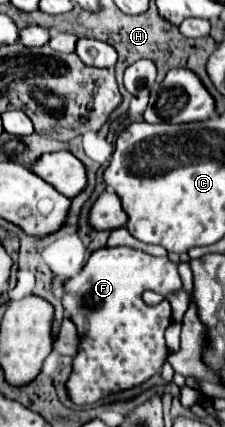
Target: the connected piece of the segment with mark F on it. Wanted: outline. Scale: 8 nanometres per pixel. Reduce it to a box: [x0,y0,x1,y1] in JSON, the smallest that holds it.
[63,246,181,404]

